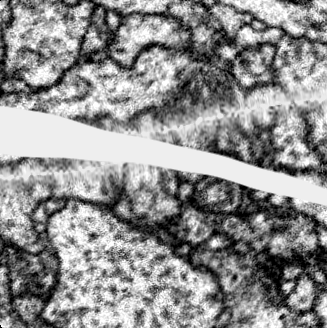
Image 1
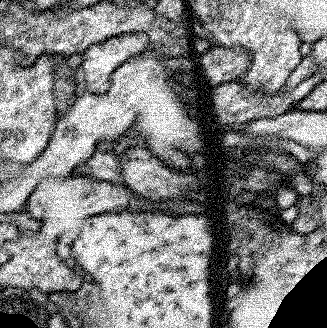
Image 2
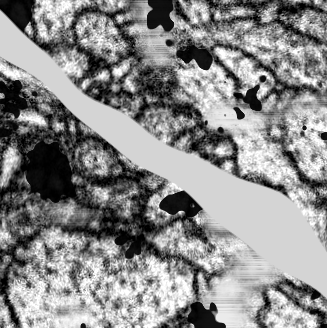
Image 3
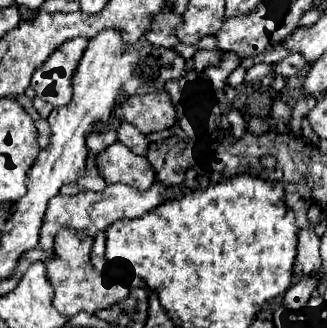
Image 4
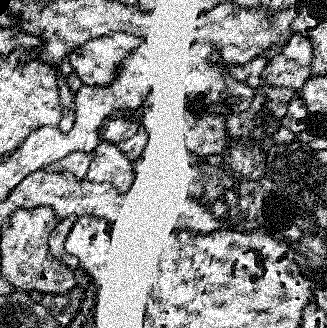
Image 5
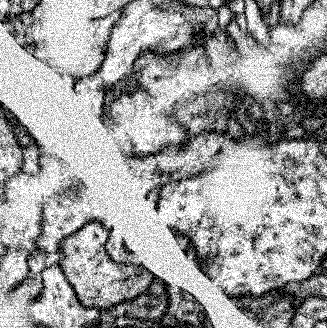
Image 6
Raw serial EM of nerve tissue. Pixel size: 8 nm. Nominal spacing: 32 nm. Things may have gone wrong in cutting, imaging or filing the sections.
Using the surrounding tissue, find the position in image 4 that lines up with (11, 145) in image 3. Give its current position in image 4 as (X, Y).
(282, 96)

